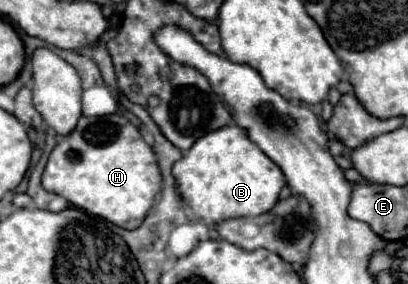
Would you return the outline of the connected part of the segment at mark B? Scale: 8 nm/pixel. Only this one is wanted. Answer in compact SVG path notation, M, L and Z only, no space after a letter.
M237 125L221 127L197 139L197 143L189 151L185 151L183 157L173 165L173 177L175 177L177 193L187 201L195 217L201 223L211 227L227 219L253 217L253 215L263 215L265 211L271 211L279 199L279 191L285 187L285 177L281 169L253 141L249 141L245 131L241 131L241 127Z

